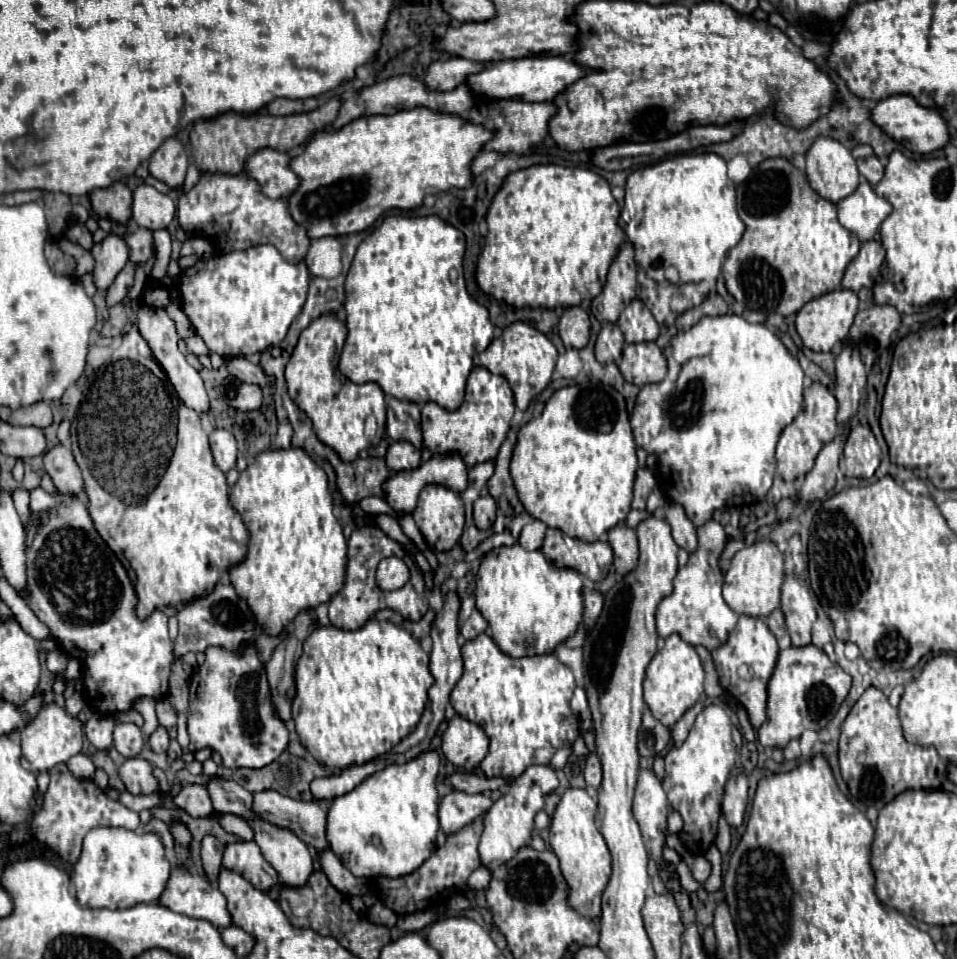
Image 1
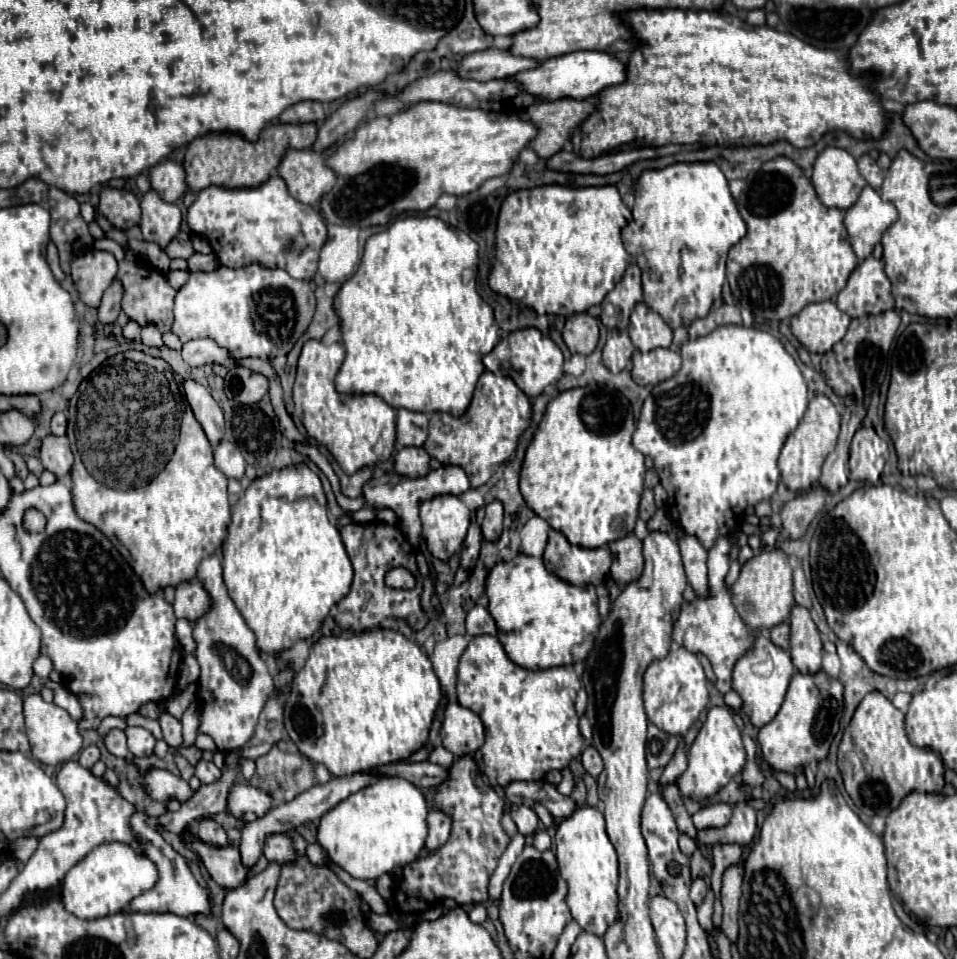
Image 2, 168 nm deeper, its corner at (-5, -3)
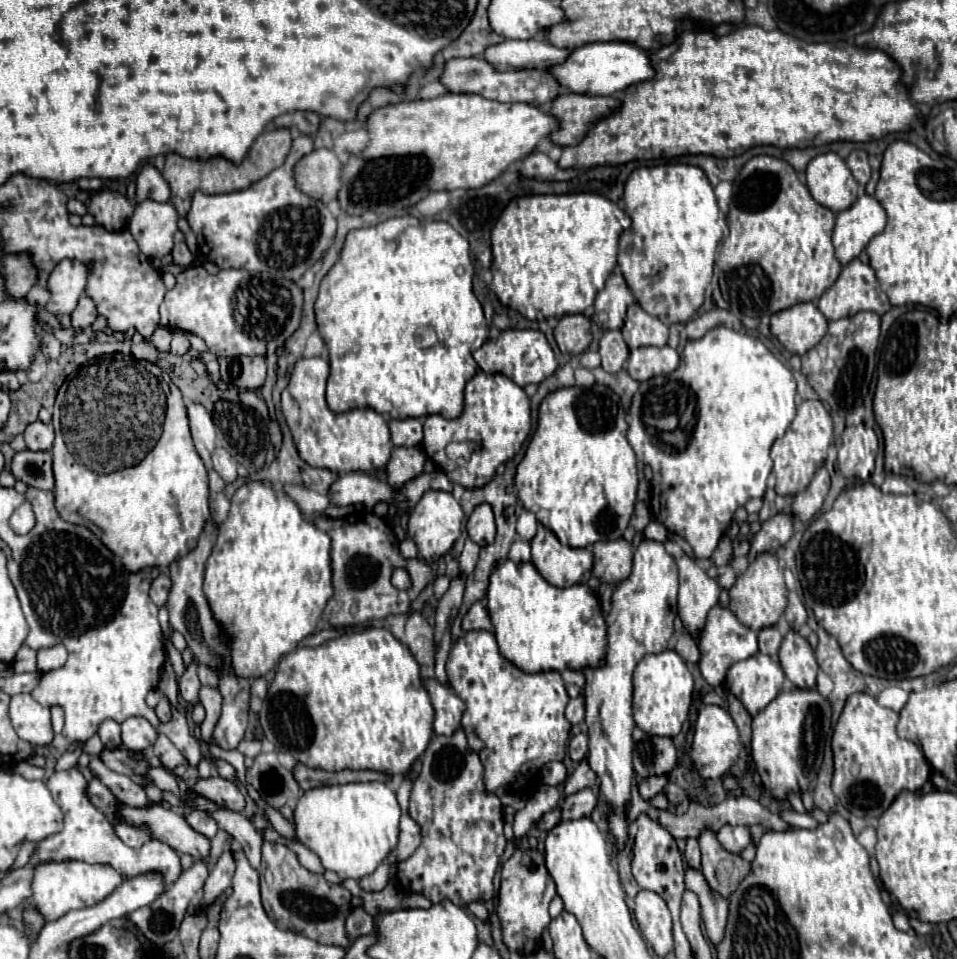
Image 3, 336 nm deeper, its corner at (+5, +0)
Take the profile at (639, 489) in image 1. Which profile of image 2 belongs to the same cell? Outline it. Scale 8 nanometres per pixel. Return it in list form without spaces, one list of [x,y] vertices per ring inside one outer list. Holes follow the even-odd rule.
[[[644,489],[642,493],[642,501],[640,501],[640,519],[642,521],[648,521],[656,511],[656,505],[654,505],[654,495],[650,489]]]

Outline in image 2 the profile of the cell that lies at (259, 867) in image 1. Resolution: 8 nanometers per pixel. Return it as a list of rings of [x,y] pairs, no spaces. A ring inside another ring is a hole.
[[[184,829],[180,837],[182,843],[202,859],[210,877],[218,885],[240,887],[246,881],[250,869],[240,863],[240,851],[236,847],[208,847],[208,843],[200,843],[200,839],[190,829]]]

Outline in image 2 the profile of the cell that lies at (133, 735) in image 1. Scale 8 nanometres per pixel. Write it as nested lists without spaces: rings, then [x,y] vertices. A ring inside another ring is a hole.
[[[126,727],[128,749],[134,757],[150,757],[154,751],[154,735],[144,727]]]

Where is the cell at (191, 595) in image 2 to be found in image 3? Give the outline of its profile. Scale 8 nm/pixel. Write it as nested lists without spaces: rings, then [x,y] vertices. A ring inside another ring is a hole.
[[[162,570],[162,574],[152,582],[152,588],[150,588],[150,598],[154,600],[154,604],[160,608],[160,606],[166,606],[168,602],[168,592],[172,588],[172,580],[168,576],[168,570]]]

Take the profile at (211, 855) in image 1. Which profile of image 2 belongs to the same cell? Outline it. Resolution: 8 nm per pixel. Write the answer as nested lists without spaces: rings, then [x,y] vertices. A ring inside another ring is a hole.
[[[202,819],[200,821],[200,829],[198,829],[198,837],[214,847],[226,847],[228,839],[226,839],[226,831],[222,825],[218,825],[214,819]]]

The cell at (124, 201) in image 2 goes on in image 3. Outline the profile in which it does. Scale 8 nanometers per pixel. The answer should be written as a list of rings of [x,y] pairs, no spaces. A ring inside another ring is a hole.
[[[102,190],[98,192],[88,206],[88,212],[96,218],[100,226],[106,230],[120,230],[128,224],[130,212],[134,212],[132,204],[120,192]]]

